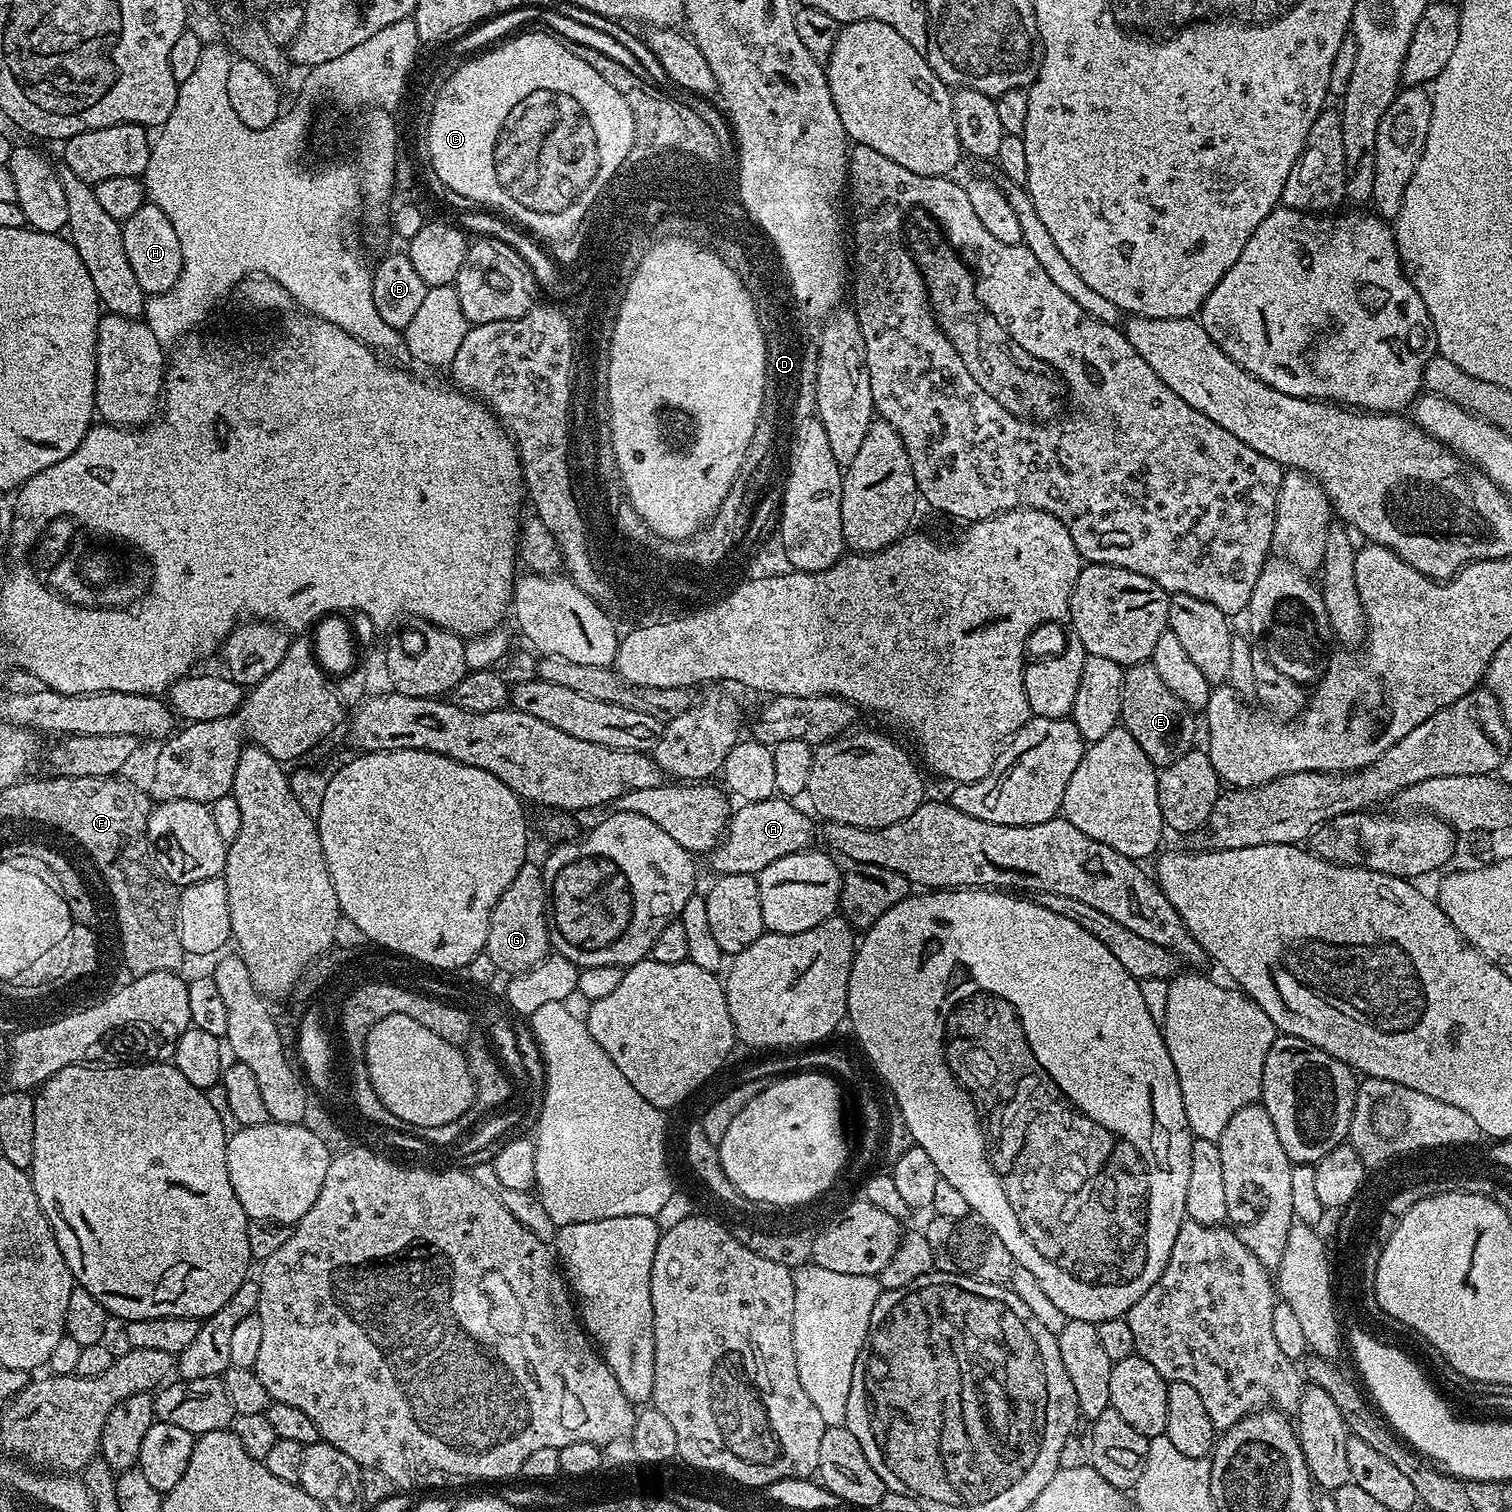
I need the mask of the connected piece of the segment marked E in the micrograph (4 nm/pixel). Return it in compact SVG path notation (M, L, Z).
M1152 663L1134 664L1125 671L1122 682L1122 706L1120 707L1122 726L1134 737L1138 746L1142 746L1146 758L1150 758L1150 762L1155 764L1157 769L1178 762L1182 754L1193 751L1195 744L1192 743L1196 740L1196 724L1192 721L1192 716L1193 713L1172 693L1170 686L1166 686L1166 682L1158 678L1158 670L1154 670Z

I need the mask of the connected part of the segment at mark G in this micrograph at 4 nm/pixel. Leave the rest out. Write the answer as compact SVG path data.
M524 863L522 870L518 870L514 882L510 882L510 886L506 886L502 898L498 898L498 902L492 911L492 921L488 924L487 954L493 959L497 969L504 971L505 968L508 974L527 972L529 968L540 963L550 952L548 917L546 915L546 885L541 865L532 863Z

